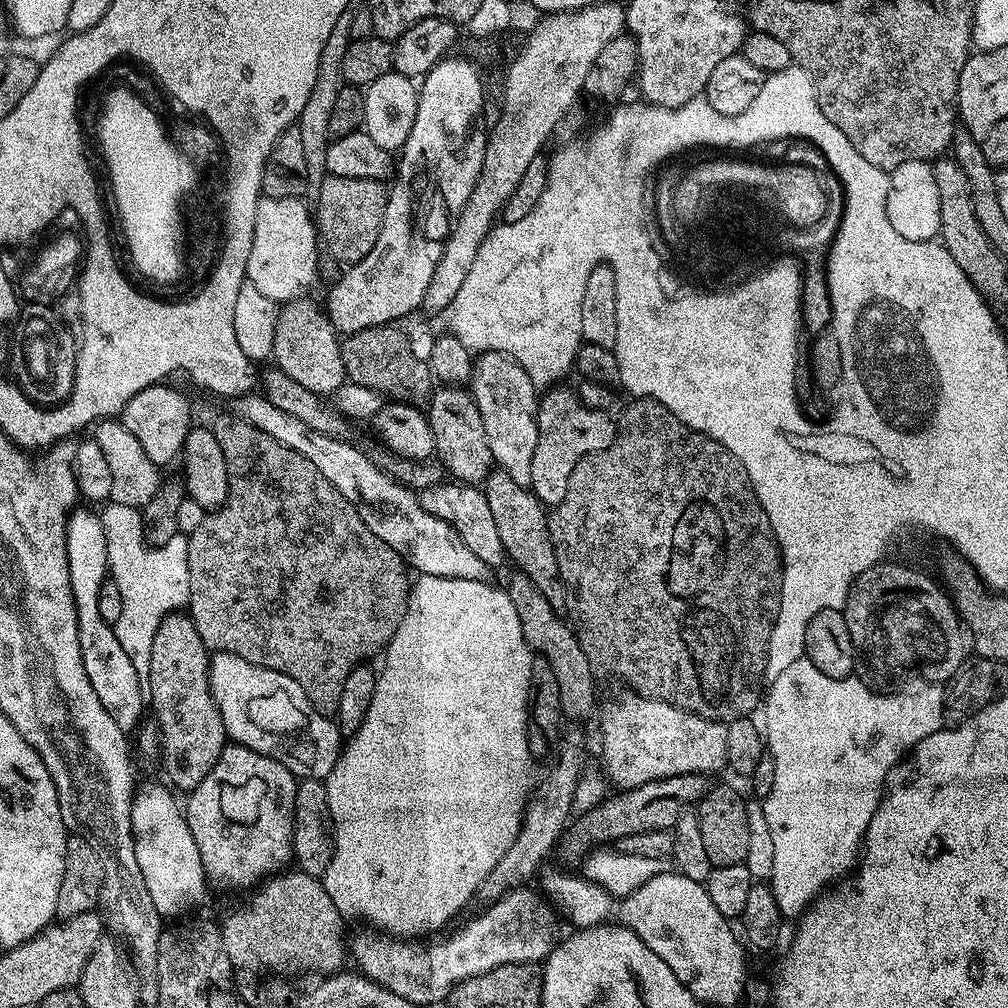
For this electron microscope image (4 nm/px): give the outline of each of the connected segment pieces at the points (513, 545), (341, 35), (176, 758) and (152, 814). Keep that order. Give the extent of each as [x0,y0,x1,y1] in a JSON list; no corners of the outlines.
[[482,466,568,613],[298,6,356,185],[146,614,226,794],[132,782,210,918]]

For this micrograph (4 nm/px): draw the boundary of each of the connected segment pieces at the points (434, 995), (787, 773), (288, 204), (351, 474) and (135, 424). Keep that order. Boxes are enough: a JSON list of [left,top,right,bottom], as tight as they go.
[[350,887,560,1006],[762,658,945,918],[247,196,321,302],[234,394,489,582],[118,382,194,466]]

